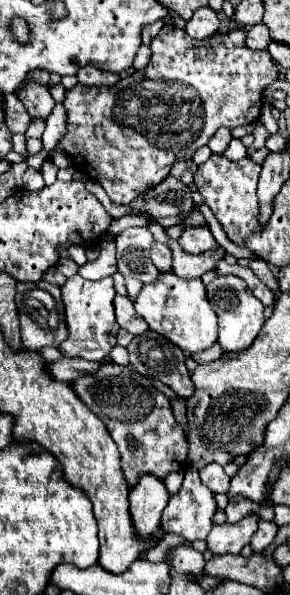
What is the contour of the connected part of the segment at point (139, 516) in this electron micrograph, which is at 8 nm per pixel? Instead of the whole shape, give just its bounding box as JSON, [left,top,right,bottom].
[129,473,169,535]

